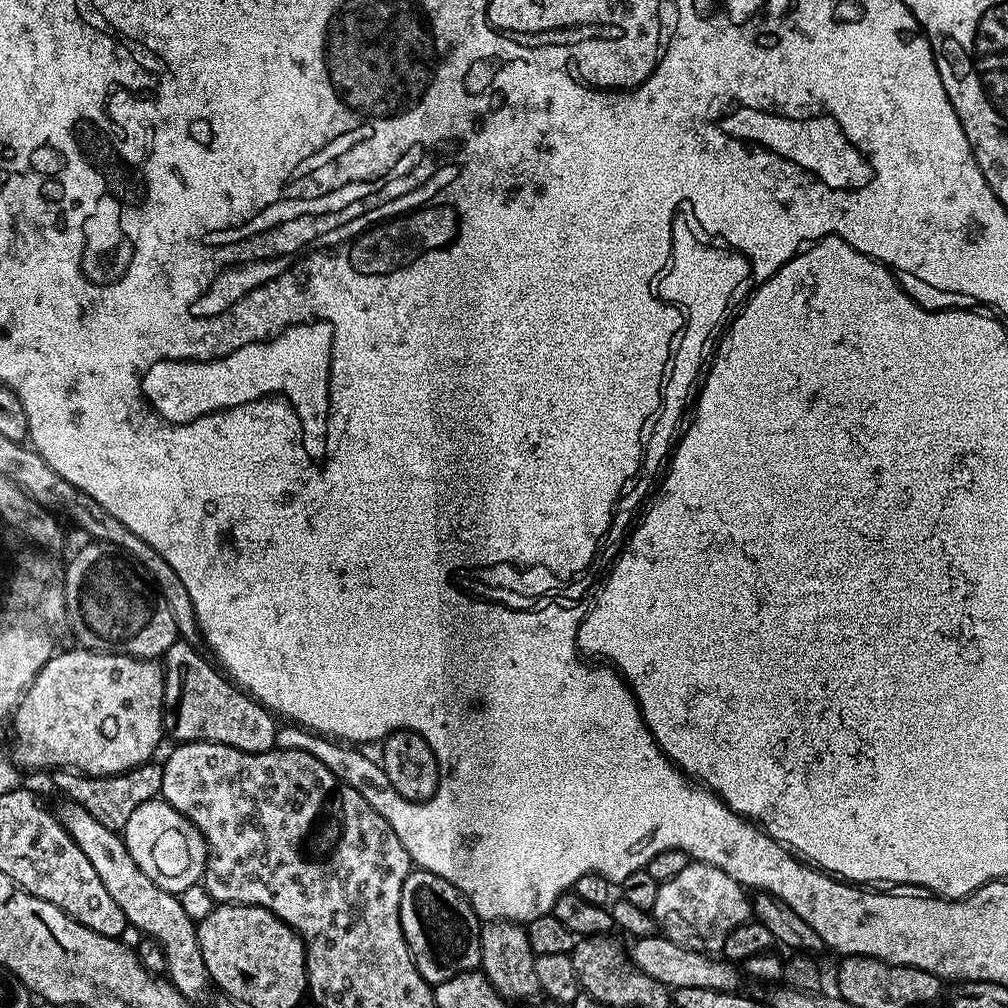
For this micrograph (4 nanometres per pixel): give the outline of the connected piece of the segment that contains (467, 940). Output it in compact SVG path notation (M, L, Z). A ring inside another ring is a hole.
M413 870L409 872L406 882L402 882L400 925L418 974L428 984L435 986L454 978L460 972L471 972L480 968L481 921L469 904L467 896L462 895L450 882L446 882L446 878L438 878L436 872Z

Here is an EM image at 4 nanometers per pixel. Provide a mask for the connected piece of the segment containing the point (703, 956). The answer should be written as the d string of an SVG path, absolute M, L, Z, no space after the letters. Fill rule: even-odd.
M663 934L641 936L630 944L630 959L642 974L662 982L668 989L685 988L686 986L702 986L719 992L735 992L741 986L740 976L735 963L706 952L695 952L681 944L675 944ZM632 944L632 948L631 948ZM736 968L737 972L736 973Z

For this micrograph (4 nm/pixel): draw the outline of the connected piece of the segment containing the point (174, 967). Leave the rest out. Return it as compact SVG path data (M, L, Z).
M67 798L61 801L61 804L55 805L54 808L57 820L70 834L70 838L78 842L78 850L82 850L90 866L94 866L94 871L98 873L102 886L106 886L110 898L118 902L118 908L122 910L131 927L138 929L145 937L155 939L162 946L169 983L184 997L198 999L197 997L205 992L205 987L209 987L210 977L197 942L197 923L186 914L175 893L162 890L139 869L126 849L124 837L120 832L110 830L110 826L102 826L102 822L82 810L78 802Z

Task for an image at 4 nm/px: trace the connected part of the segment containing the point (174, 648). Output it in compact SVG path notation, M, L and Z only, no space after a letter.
M177 638L162 657L165 682L163 731L169 737L172 735L176 742L205 740L243 752L271 752L276 747L277 717L237 688L203 651L196 652L196 646Z

